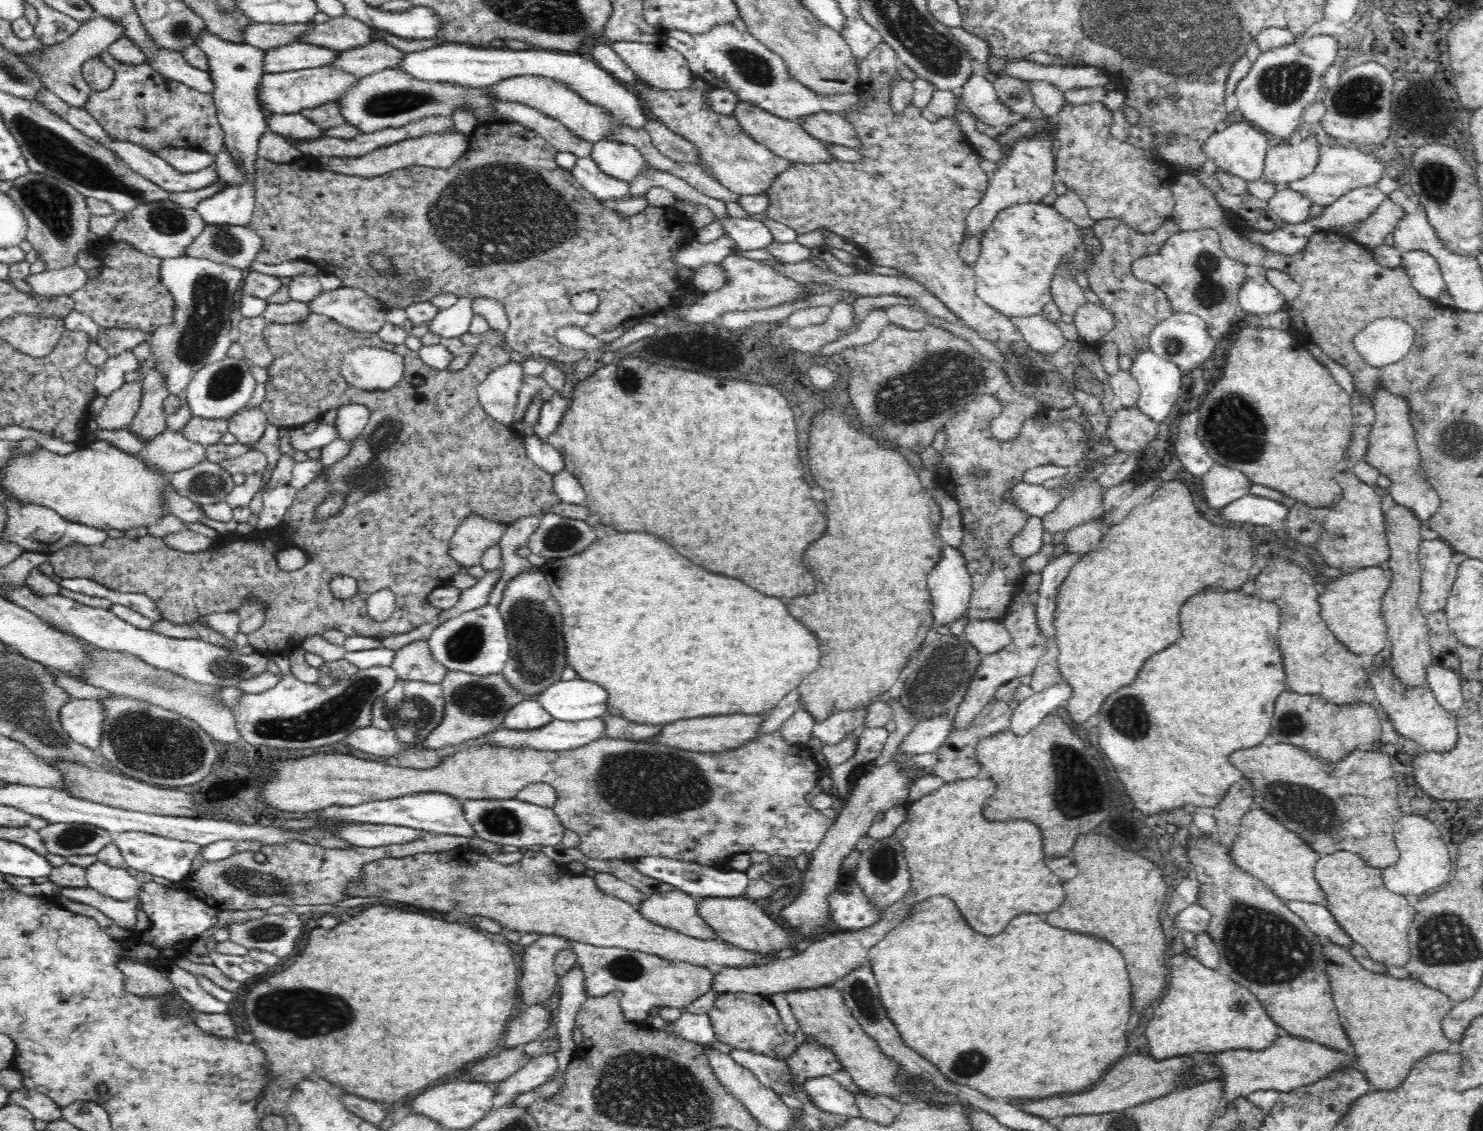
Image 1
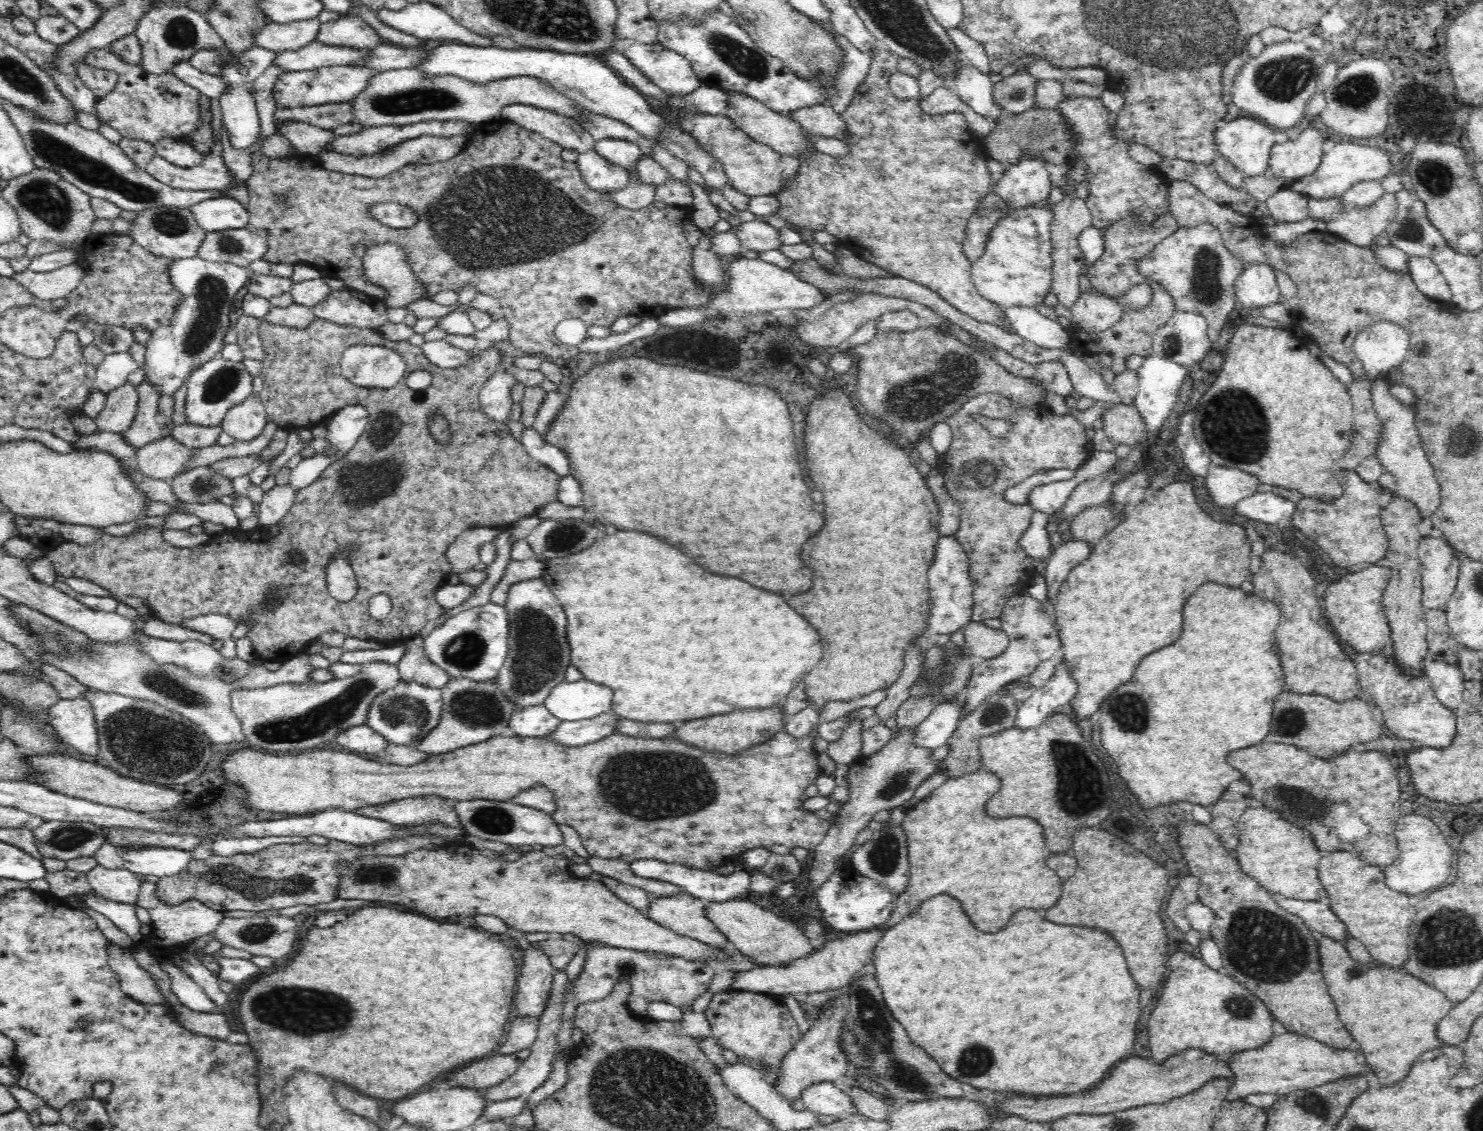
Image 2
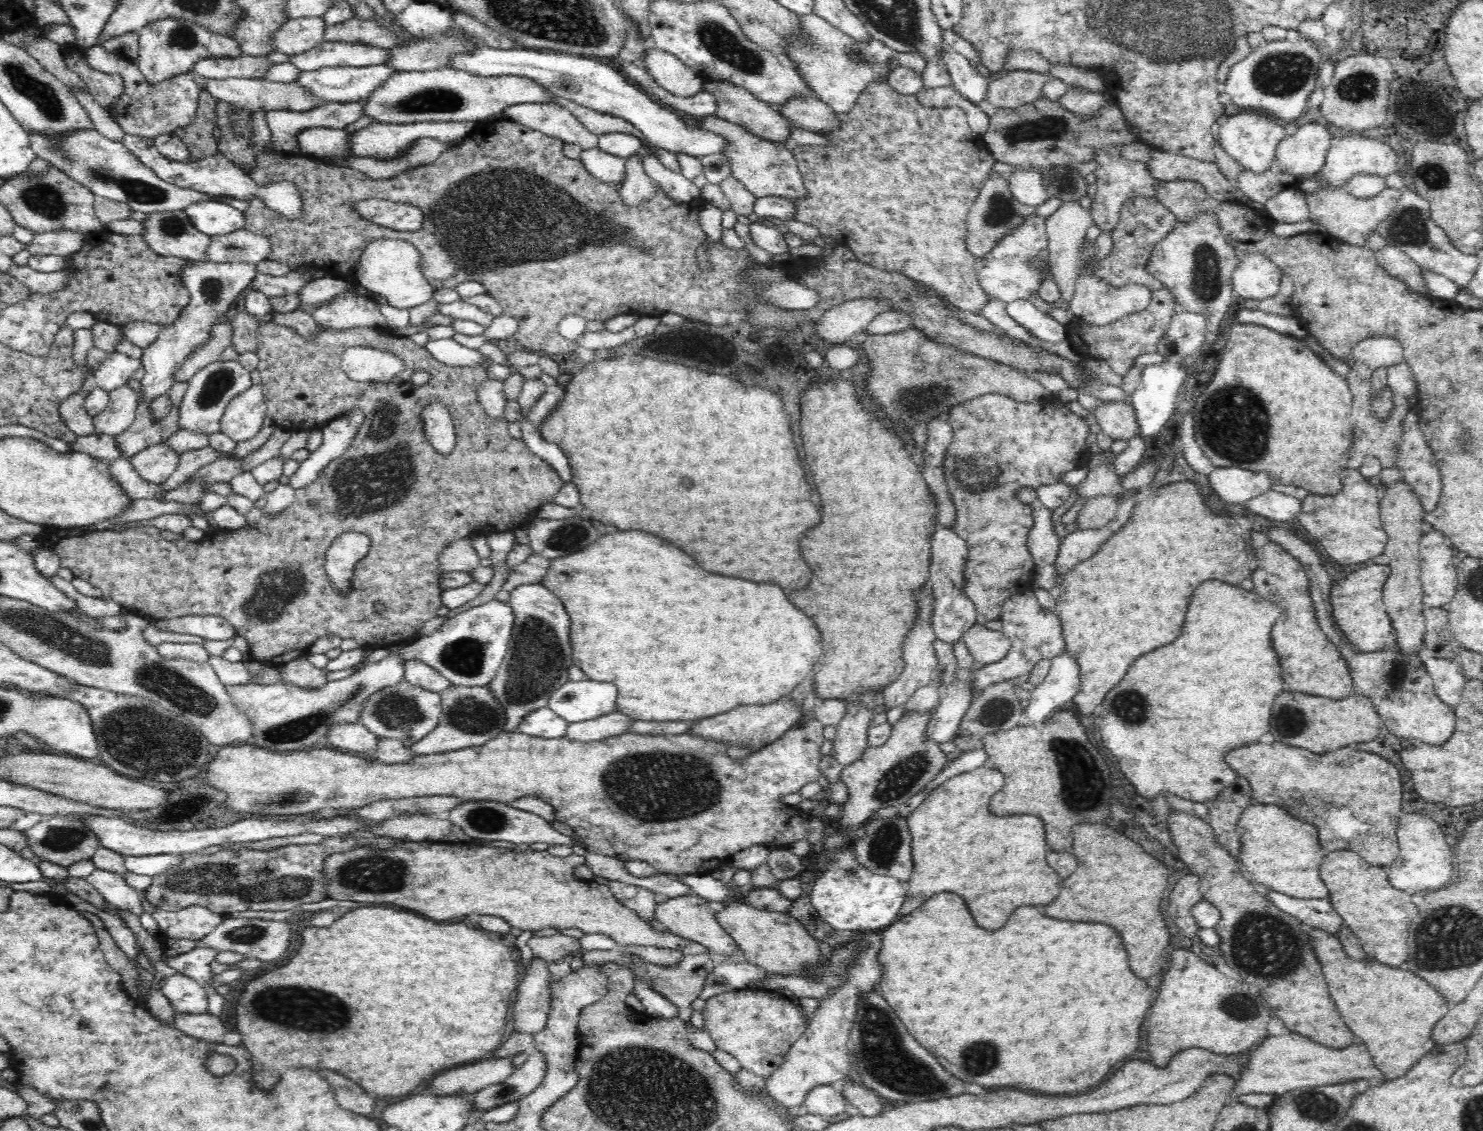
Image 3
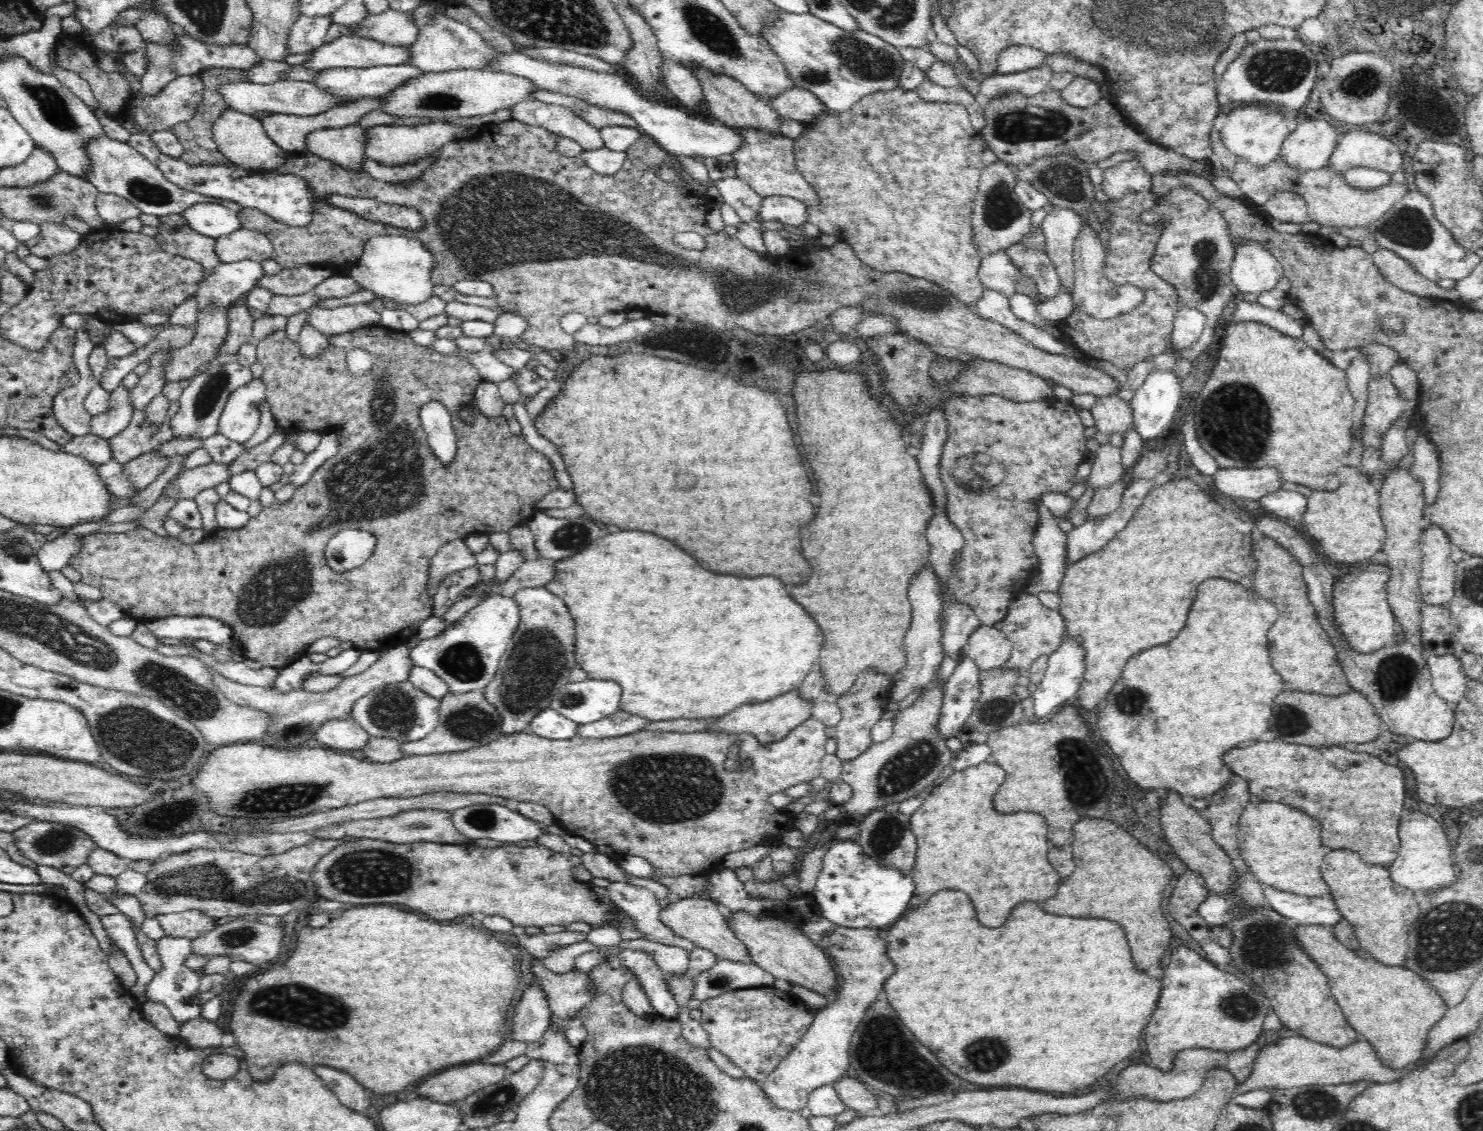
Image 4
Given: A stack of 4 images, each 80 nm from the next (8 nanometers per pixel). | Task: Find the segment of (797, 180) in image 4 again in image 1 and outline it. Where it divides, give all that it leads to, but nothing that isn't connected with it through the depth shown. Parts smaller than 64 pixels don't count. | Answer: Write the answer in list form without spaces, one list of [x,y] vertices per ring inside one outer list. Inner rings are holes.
[[[694,75],[689,87],[682,90],[664,90],[650,85],[644,85],[644,81],[634,81],[629,85],[632,91],[642,100],[646,112],[657,121],[665,124],[672,132],[679,134],[682,138],[689,140],[699,150],[701,164],[713,174],[726,188],[740,195],[764,194],[770,188],[773,180],[784,172],[788,167],[793,166],[793,162],[787,158],[774,154],[770,149],[762,144],[758,144],[750,135],[746,134],[738,119],[734,115],[723,115],[710,109],[708,99],[704,97],[706,90],[714,87],[700,77]]]

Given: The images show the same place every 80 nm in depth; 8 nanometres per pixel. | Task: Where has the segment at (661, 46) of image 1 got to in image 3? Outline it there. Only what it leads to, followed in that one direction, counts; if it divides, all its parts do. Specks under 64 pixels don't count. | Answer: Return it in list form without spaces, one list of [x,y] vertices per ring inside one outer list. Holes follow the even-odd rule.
[[[652,37],[646,40],[644,67],[662,88],[684,97],[694,96],[703,89],[704,79],[699,70],[686,66],[674,54],[659,50],[654,44]]]

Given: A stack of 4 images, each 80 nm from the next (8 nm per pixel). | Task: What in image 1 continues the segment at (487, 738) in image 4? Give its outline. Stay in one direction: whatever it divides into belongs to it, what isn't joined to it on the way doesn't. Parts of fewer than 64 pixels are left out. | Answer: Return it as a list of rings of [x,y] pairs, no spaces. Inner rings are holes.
[[[449,670],[443,679],[441,686],[445,698],[444,718],[422,743],[422,747],[426,749],[440,750],[446,745],[459,745],[488,734],[503,726],[505,714],[515,704],[530,699],[530,695],[514,689],[502,672],[482,676]]]

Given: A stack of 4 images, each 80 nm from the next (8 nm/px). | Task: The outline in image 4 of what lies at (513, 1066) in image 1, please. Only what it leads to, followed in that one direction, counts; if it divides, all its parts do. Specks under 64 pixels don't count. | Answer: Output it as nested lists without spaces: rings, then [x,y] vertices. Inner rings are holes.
[[[470,1064],[432,1076],[418,1090],[432,1101],[457,1103],[485,1086],[502,1082],[507,1075],[505,1064]]]

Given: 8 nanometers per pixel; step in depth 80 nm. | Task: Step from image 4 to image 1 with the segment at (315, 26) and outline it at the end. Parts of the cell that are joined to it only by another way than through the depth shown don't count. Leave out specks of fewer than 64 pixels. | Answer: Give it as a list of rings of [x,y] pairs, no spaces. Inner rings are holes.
[[[313,22],[300,24],[252,23],[243,28],[243,42],[262,50],[270,50],[299,41],[299,38],[312,28],[312,25],[315,24]]]

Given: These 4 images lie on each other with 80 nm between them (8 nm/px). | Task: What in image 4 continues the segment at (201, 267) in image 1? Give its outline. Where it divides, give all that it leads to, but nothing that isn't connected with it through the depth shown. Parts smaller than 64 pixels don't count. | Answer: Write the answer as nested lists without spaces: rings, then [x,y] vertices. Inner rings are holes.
[[[260,262],[220,263],[200,281],[195,292],[198,312],[210,302],[221,308],[230,308],[239,296],[250,292],[264,276],[265,270]],[[160,349],[148,357],[150,368],[139,377],[135,388],[130,390],[130,399],[135,410],[145,410],[166,386],[164,364],[172,358],[172,352],[174,349]]]

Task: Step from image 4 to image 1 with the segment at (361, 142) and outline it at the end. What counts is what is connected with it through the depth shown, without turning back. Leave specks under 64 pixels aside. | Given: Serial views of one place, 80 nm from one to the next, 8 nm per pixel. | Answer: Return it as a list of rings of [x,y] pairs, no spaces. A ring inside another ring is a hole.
[[[302,113],[274,115],[267,120],[267,128],[283,137],[292,137],[298,141],[324,137],[324,130]]]

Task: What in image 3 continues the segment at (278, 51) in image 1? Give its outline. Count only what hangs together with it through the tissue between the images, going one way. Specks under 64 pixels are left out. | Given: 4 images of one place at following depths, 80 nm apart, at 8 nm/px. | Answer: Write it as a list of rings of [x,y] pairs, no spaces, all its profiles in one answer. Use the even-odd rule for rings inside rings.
[[[318,42],[302,54],[290,55],[290,63],[298,71],[312,71],[330,66],[376,66],[386,64],[390,53],[386,48],[376,48],[359,42]]]

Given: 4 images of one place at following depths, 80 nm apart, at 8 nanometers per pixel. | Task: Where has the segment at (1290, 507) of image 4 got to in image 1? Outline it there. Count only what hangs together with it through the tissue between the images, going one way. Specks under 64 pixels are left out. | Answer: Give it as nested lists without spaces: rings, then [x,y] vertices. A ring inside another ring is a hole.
[[[1248,493],[1219,511],[1224,522],[1253,524],[1257,530],[1268,530],[1271,524],[1286,518],[1289,507],[1280,504],[1277,500]]]

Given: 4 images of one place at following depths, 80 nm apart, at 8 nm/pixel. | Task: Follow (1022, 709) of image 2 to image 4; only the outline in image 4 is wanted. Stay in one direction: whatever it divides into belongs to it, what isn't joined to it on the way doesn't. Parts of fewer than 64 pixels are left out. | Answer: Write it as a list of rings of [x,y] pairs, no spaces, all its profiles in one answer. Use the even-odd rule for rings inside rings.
[[[1064,634],[1062,644],[1049,656],[1044,678],[1033,693],[1034,716],[1045,720],[1066,701],[1078,695],[1085,673],[1085,650]]]

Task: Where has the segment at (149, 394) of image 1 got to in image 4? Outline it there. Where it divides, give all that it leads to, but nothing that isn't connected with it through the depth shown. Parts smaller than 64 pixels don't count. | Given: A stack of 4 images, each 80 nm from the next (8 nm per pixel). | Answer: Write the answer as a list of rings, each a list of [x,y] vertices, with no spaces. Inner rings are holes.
[[[179,401],[169,402],[168,416],[162,425],[150,422],[144,409],[135,410],[130,425],[114,439],[109,440],[113,460],[125,466],[141,454],[159,450],[174,438],[171,420],[180,410],[181,404]]]

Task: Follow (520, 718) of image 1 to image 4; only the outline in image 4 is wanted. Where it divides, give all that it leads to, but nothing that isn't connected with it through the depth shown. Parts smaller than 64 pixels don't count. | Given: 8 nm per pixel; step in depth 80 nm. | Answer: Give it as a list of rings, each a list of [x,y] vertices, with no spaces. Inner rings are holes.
[[[548,707],[532,718],[526,731],[550,740],[571,739],[577,735],[577,723]]]

